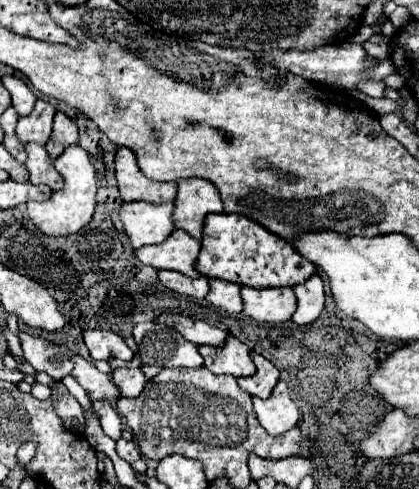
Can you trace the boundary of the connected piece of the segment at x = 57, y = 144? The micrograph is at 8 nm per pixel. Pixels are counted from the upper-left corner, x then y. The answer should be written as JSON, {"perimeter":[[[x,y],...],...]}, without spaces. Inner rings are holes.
{"perimeter":[[[56,113],[52,135],[50,135],[48,143],[46,143],[46,151],[48,151],[50,159],[56,159],[66,147],[74,145],[76,141],[78,141],[76,123],[70,117],[66,117],[64,113]]]}

